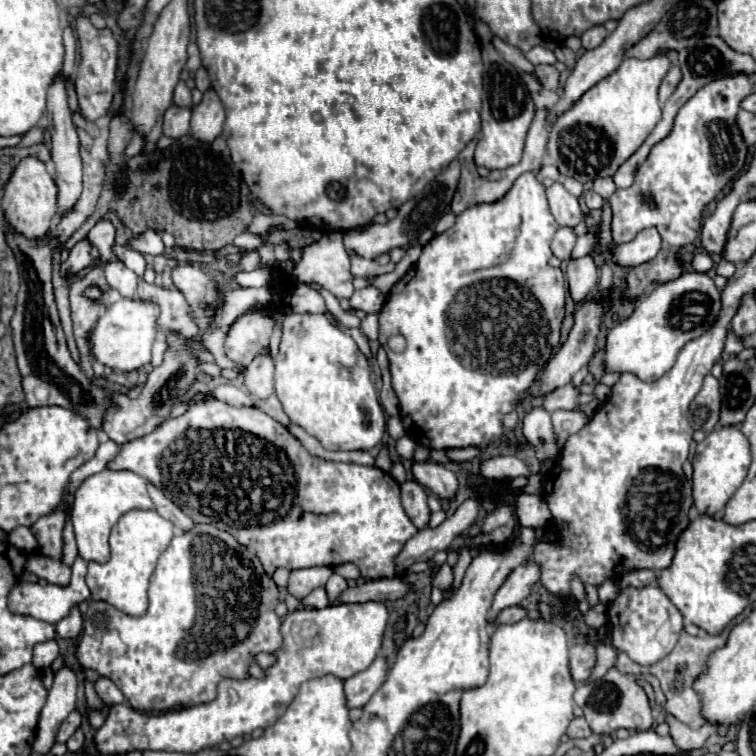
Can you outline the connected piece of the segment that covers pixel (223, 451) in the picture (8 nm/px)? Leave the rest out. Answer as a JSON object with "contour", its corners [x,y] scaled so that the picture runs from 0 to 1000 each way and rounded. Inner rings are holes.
{"contour":[[[296,532],[251,537],[241,550],[220,556],[196,577],[159,593],[143,622],[175,622],[201,638],[259,693],[280,693],[333,728],[354,762],[365,751],[447,749],[466,743],[481,765],[519,765],[521,738],[553,698],[534,680],[526,638],[497,616],[437,611],[413,603],[378,563],[341,540],[310,540]]]}

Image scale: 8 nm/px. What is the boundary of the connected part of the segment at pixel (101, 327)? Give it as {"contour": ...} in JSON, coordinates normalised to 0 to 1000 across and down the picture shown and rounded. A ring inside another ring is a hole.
{"contour":[[[161,394],[151,402],[146,402],[138,410],[138,415],[130,421],[127,431],[116,439],[122,471],[132,481],[138,481],[148,489],[175,492],[175,489],[188,487],[190,481],[198,479],[201,455],[206,450],[206,415],[209,415],[206,402],[196,402],[196,399],[185,399],[185,397]]]}

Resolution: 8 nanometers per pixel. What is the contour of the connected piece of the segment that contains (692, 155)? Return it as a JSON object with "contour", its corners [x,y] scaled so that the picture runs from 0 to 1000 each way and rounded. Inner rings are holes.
{"contour":[[[955,101],[942,111],[934,111],[910,132],[892,159],[889,175],[870,188],[854,214],[844,222],[839,243],[825,251],[815,251],[807,262],[812,275],[810,315],[812,320],[836,320],[852,302],[868,299],[876,312],[876,331],[868,341],[841,352],[828,373],[828,389],[833,394],[849,392],[865,373],[884,373],[899,365],[902,352],[897,344],[897,328],[918,320],[926,307],[926,288],[934,270],[939,270],[981,225],[987,198],[974,151],[979,132],[997,122],[992,101]]]}

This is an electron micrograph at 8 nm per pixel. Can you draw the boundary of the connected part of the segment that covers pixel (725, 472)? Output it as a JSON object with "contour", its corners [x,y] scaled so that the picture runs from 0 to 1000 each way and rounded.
{"contour":[[[955,563],[942,569],[921,593],[921,606],[915,606],[918,632],[915,632],[915,656],[926,680],[950,683],[976,643],[984,638],[989,616],[995,611],[989,579],[979,571],[976,563]]]}

